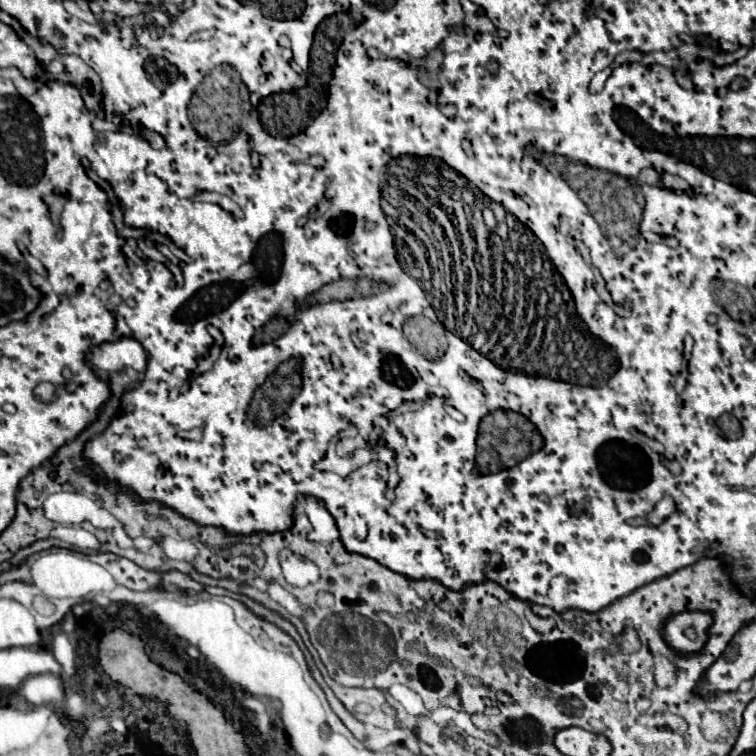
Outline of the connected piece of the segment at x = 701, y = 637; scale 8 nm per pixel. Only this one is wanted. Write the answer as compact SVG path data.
M685 612L669 618L665 624L665 638L667 642L681 654L701 650L705 642L705 632L711 624L711 616L705 612Z

